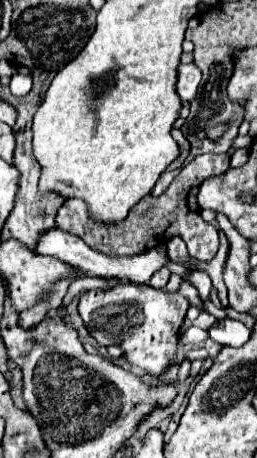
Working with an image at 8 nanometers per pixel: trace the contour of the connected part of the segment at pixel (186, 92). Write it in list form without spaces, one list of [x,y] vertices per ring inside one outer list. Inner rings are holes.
[[[179,64],[177,68],[177,94],[181,100],[191,102],[197,94],[197,86],[201,82],[201,70],[195,64]]]

